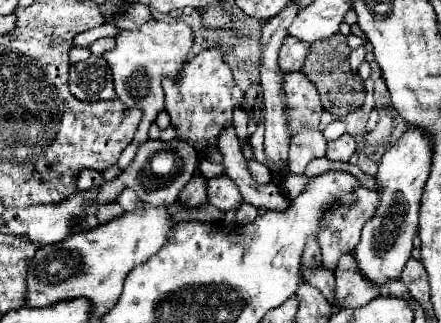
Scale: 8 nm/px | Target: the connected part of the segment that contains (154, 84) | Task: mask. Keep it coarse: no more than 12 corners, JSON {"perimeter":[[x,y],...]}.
{"perimeter":[[184,21],[122,29],[102,55],[118,99],[144,111],[136,145],[164,109],[162,77],[192,47]]}

